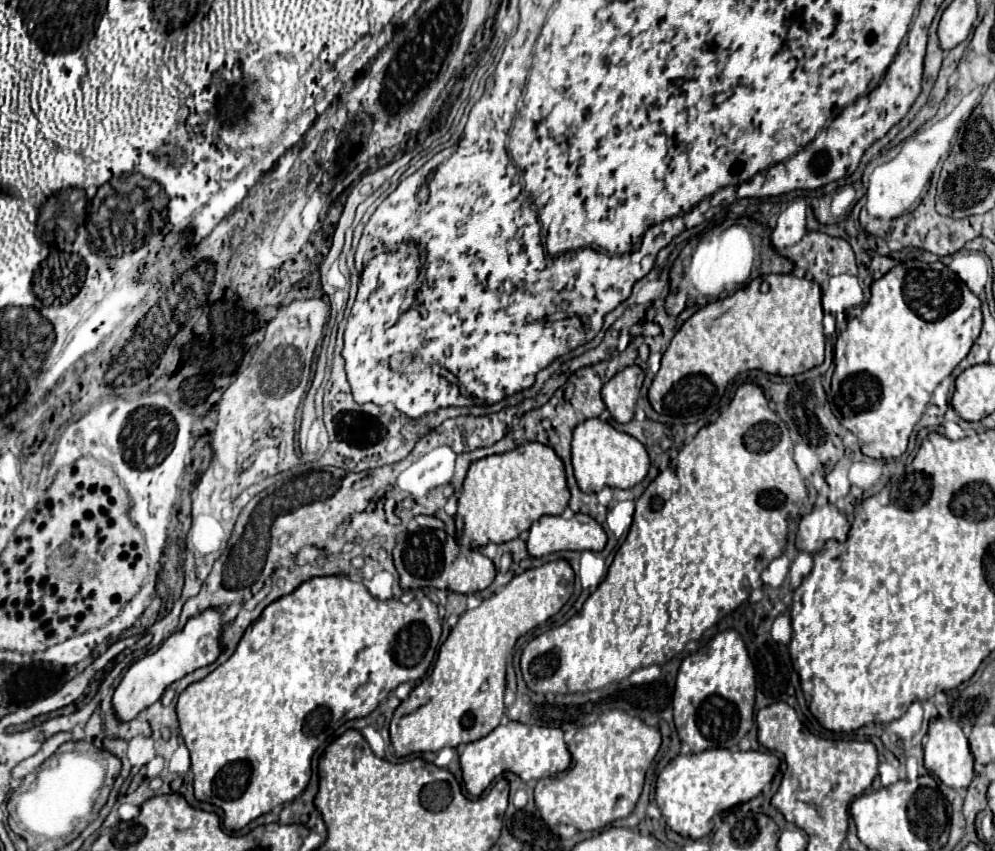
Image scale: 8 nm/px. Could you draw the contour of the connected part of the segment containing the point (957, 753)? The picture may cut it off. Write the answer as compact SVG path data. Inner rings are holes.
M942 717L932 719L928 729L928 743L924 745L924 767L932 771L944 785L952 789L960 789L960 787L968 787L974 779L972 763L974 763L974 757L970 753L968 739L962 733L962 729L950 719L942 719Z

